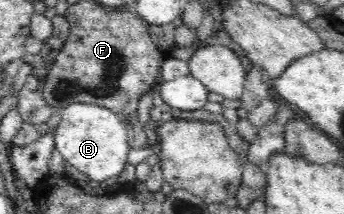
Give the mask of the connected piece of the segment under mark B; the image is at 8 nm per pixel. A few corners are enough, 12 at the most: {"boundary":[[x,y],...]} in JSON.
{"boundary":[[76,103],[59,110],[55,148],[90,180],[125,169],[118,115]]}

